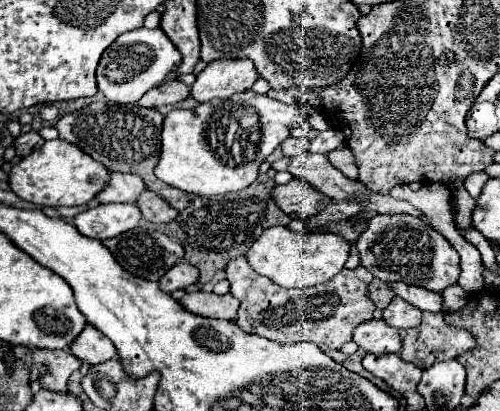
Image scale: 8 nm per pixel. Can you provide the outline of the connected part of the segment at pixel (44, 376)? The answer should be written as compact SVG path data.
M32 349L32 359L34 359L34 367L40 371L40 383L44 389L48 391L58 391L58 393L66 393L66 381L70 377L72 371L80 369L82 363L78 363L78 359L74 359L74 355L70 355L68 351L38 351Z

